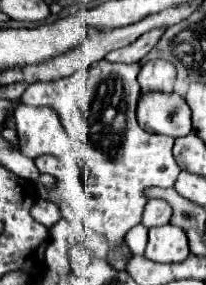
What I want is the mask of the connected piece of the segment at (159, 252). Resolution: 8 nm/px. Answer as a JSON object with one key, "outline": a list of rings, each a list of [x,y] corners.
{"outline":[[[167,223],[165,227],[149,229],[149,243],[145,249],[147,259],[159,263],[175,263],[187,259],[187,255],[189,255],[189,243],[181,227],[173,227],[171,223]]]}

